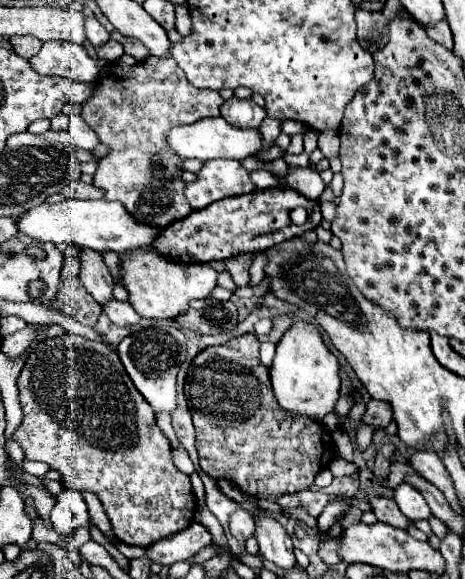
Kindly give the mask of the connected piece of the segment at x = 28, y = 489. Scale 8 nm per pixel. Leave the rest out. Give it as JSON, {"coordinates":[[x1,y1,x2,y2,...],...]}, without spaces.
{"coordinates":[[25,485,25,489,23,489,25,493,29,493,29,497,33,497,33,503,37,505,37,509,39,509,39,513,41,513,41,517,49,517,49,511,53,509,53,505,55,505,55,497,53,495,49,495,47,491,41,491,41,489,37,489,37,487,31,487,31,485]]}

